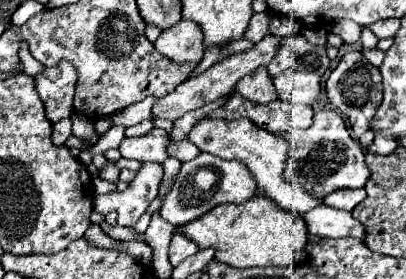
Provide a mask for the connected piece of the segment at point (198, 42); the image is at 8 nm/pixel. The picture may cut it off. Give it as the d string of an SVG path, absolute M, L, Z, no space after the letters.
M181 20L177 26L161 32L155 48L173 62L199 62L203 58L203 32L195 22Z

